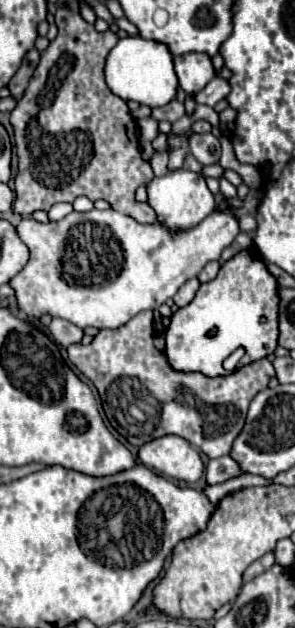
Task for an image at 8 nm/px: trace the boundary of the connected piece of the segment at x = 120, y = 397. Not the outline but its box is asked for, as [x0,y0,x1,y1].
[68,310,276,458]

